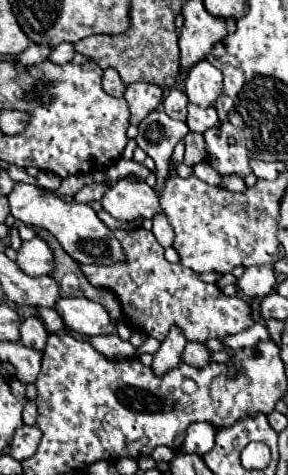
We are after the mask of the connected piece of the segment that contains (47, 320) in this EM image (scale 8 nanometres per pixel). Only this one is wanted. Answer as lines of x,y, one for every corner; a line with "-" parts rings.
38,307
38,313
49,333
55,333
65,328
62,318
55,310

